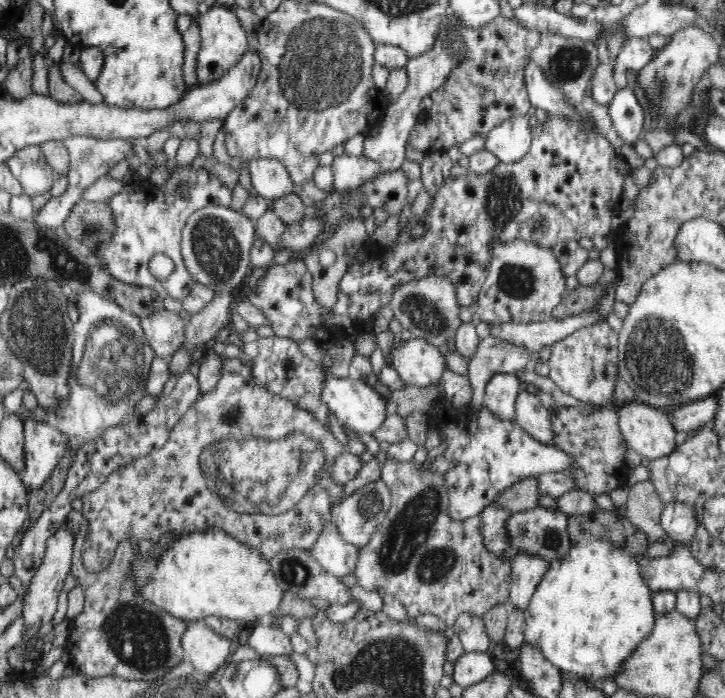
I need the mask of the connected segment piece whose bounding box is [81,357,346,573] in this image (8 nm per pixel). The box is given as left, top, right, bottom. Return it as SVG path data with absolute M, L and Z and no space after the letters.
M225 357L224 366L222 366L222 376L220 376L220 382L214 390L201 393L200 396L194 401L194 404L187 411L184 417L181 417L174 428L170 430L170 439L161 448L150 452L150 455L141 457L126 466L120 466L108 474L106 482L99 486L96 490L86 493L81 499L83 500L83 509L81 513L84 518L88 520L88 534L82 547L82 560L86 570L89 572L102 572L109 567L112 559L115 556L116 546L118 542L122 540L129 540L132 545L137 549L138 542L140 540L150 540L153 542L153 551L159 553L165 544L170 540L176 540L180 536L186 536L194 530L207 529L222 529L227 532L232 538L239 540L242 543L246 543L251 547L254 547L258 552L262 553L262 556L269 561L275 554L278 554L282 549L302 549L310 551L310 548L314 546L314 542L318 540L318 536L322 534L324 530L324 524L328 521L334 521L334 509L342 500L346 497L344 494L344 484L336 483L332 481L332 477L328 475L327 468L330 467L332 460L336 459L339 455L342 455L345 450L345 446L338 442L338 438L334 436L331 430L328 430L326 425L323 425L316 419L313 414L294 405L294 403L288 401L288 399L278 394L266 391L264 387L258 386L254 381L252 370L250 370L240 358Z

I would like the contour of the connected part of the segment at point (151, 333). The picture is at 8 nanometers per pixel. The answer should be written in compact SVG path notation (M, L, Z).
M166 309L157 310L151 316L141 318L141 326L152 346L155 357L169 359L185 346L185 326L179 314Z

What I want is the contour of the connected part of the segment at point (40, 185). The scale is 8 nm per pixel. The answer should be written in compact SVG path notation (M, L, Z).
M39 145L21 148L5 162L28 196L42 196L52 188L56 172L46 162Z

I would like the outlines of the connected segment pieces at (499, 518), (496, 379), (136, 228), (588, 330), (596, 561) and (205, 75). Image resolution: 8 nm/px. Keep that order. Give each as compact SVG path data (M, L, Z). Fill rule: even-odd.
M498 505L487 506L480 514L482 539L488 551L495 555L502 555L508 548L508 529L506 524L513 512Z
M514 373L496 374L487 383L483 404L502 421L515 422L515 402L520 392L519 380Z
M201 168L195 173L188 169L185 174L175 175L168 178L167 184L162 187L156 186L154 193L140 195L134 190L114 194L108 205L114 215L114 236L110 242L98 244L98 250L93 256L102 263L104 269L108 269L114 278L131 285L141 286L155 290L162 299L168 297L184 301L194 286L192 274L184 265L181 253L181 234L188 218L194 214L199 207L212 205L231 205L231 190L217 176L209 174ZM187 182L189 186L189 197L184 198L175 190L179 183ZM158 253L165 254L175 264L172 274L168 278L157 279L148 268L150 258Z
M605 320L594 325L576 330L570 337L551 347L552 353L547 360L550 366L551 380L554 380L556 388L562 393L570 394L582 402L595 406L615 406L613 400L615 383L619 373L619 334L614 332Z
M586 538L574 544L564 556L551 561L551 566L546 570L544 578L540 585L536 588L530 599L529 605L524 612L524 643L530 643L534 647L538 647L542 651L542 655L556 667L562 671L573 672L583 678L591 678L595 680L610 680L614 674L622 670L622 664L632 656L632 652L638 648L638 644L652 632L656 614L654 605L652 605L652 594L646 579L640 573L640 565L638 565L638 556L630 554L628 551L621 549L612 542L601 540L599 538Z
M212 6L197 18L200 33L200 50L197 54L197 84L206 84L222 78L248 51L246 31L236 17L234 9L226 6Z

